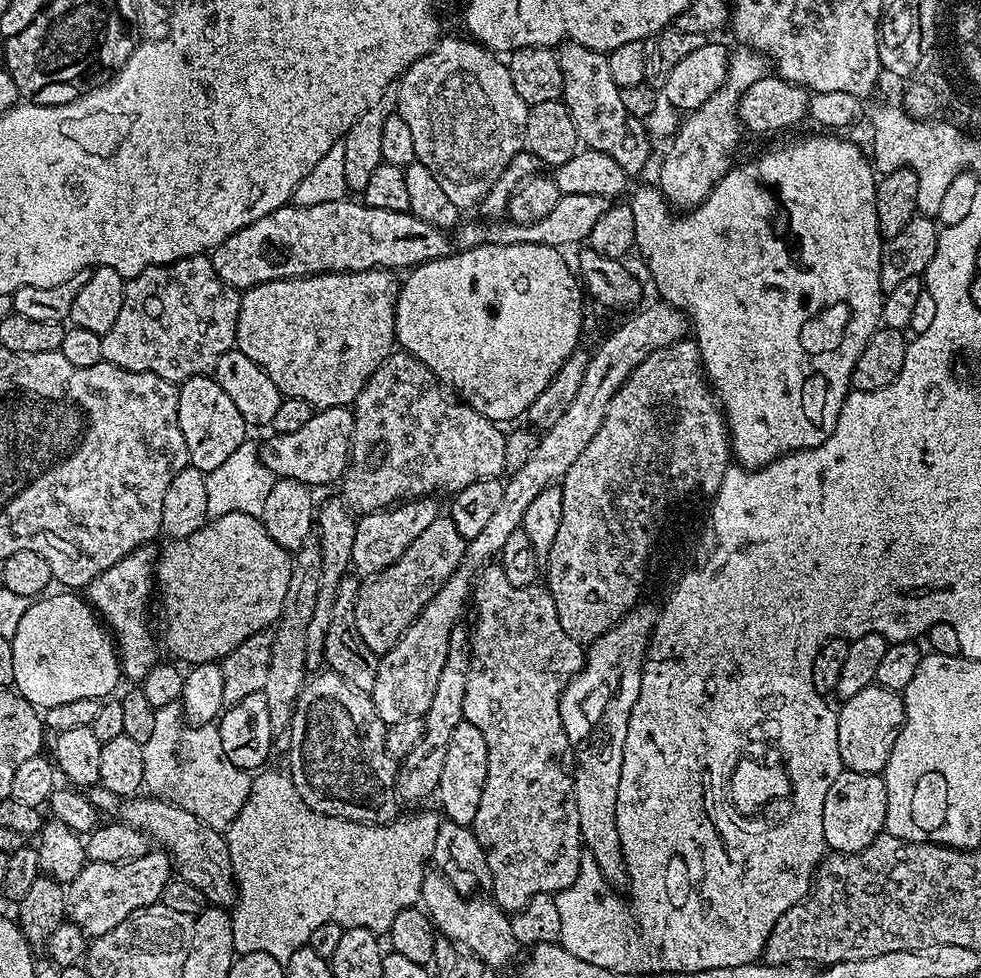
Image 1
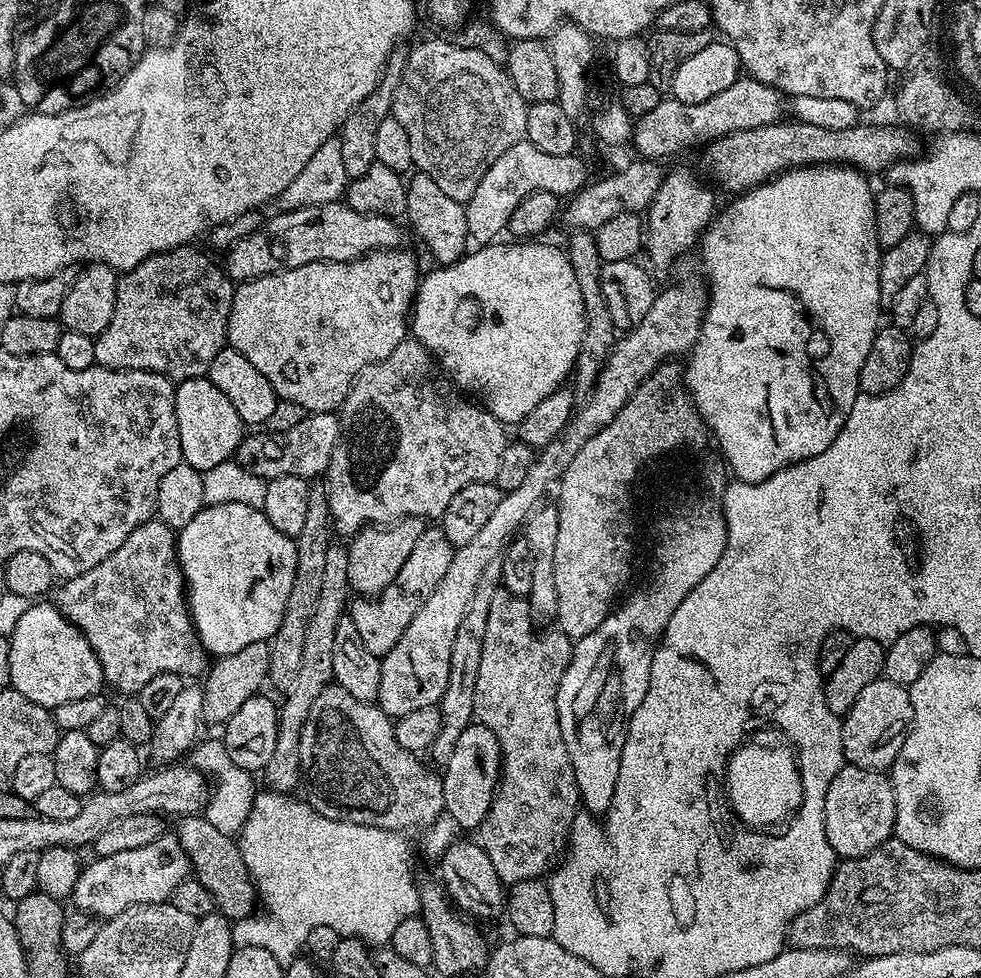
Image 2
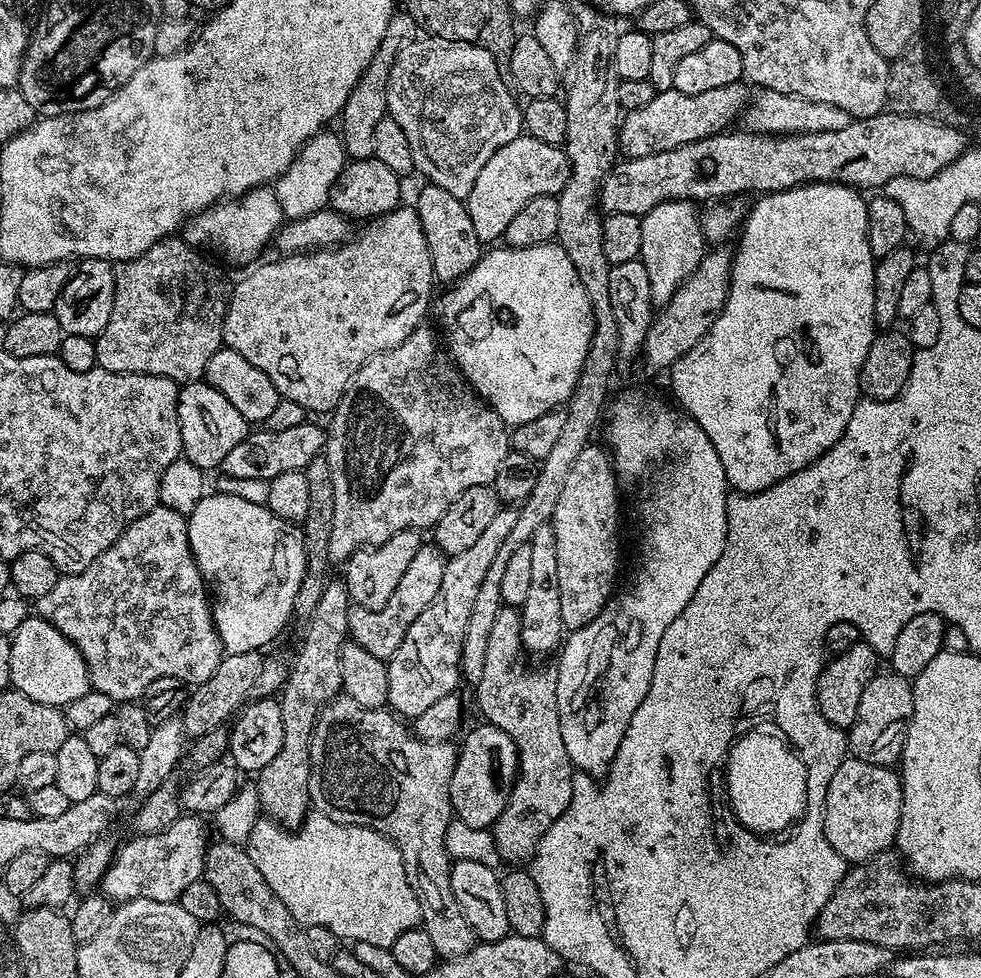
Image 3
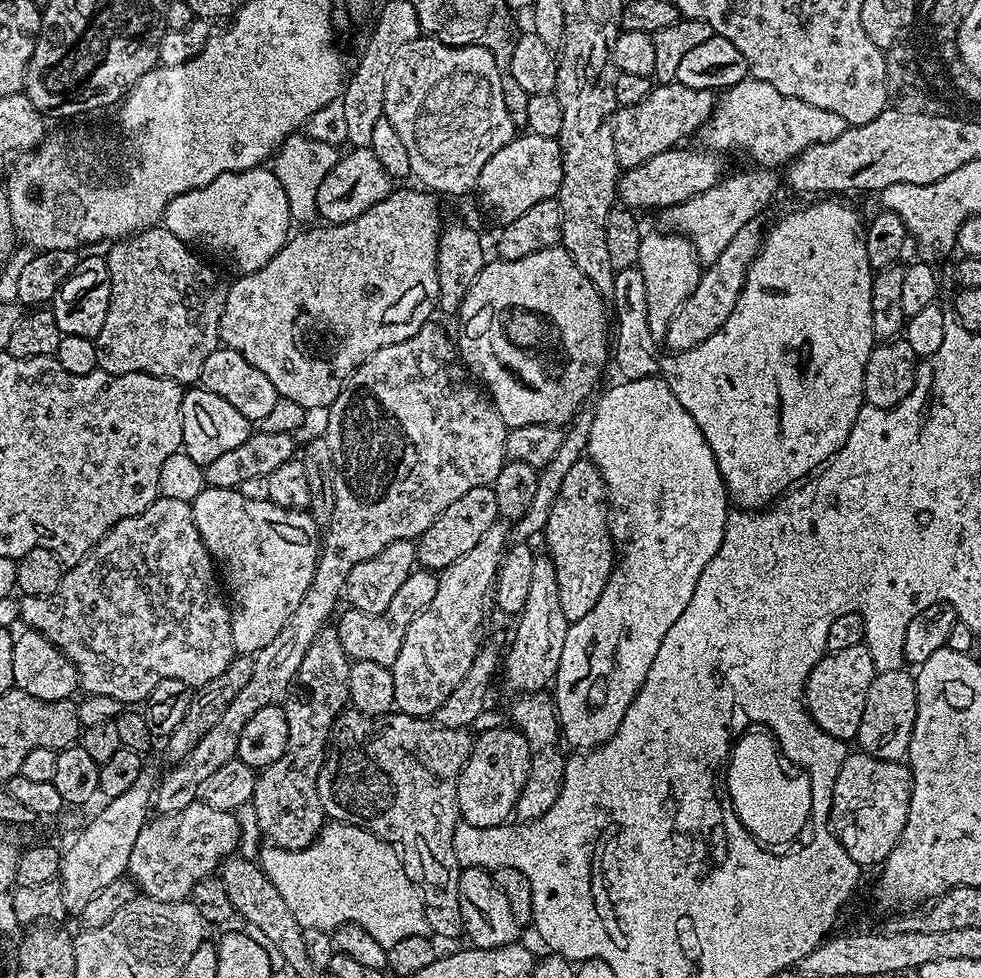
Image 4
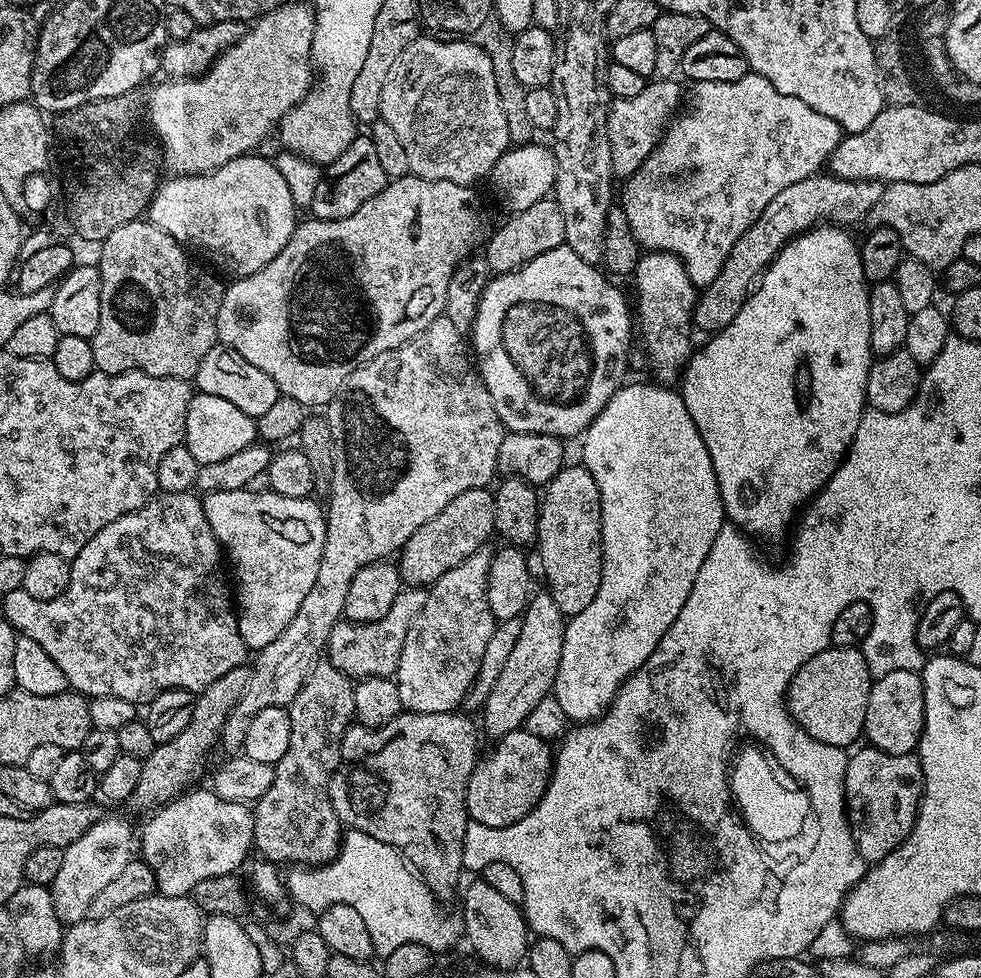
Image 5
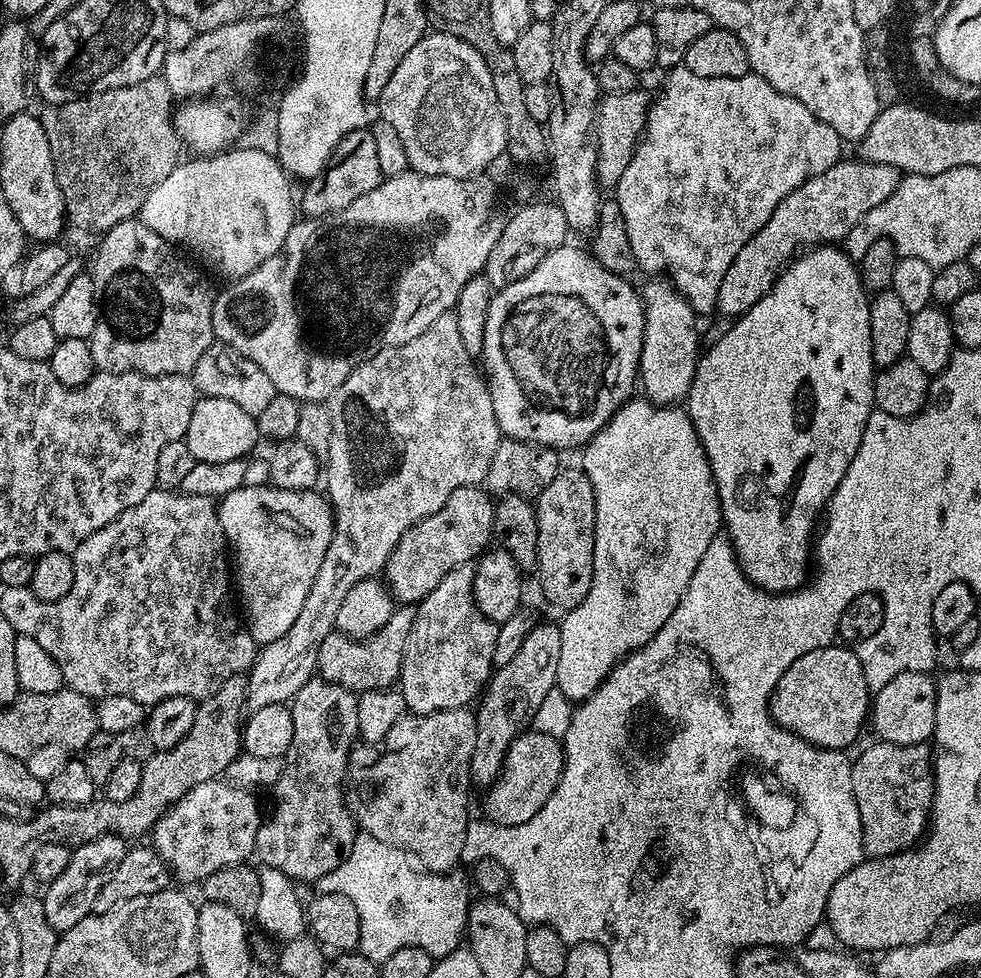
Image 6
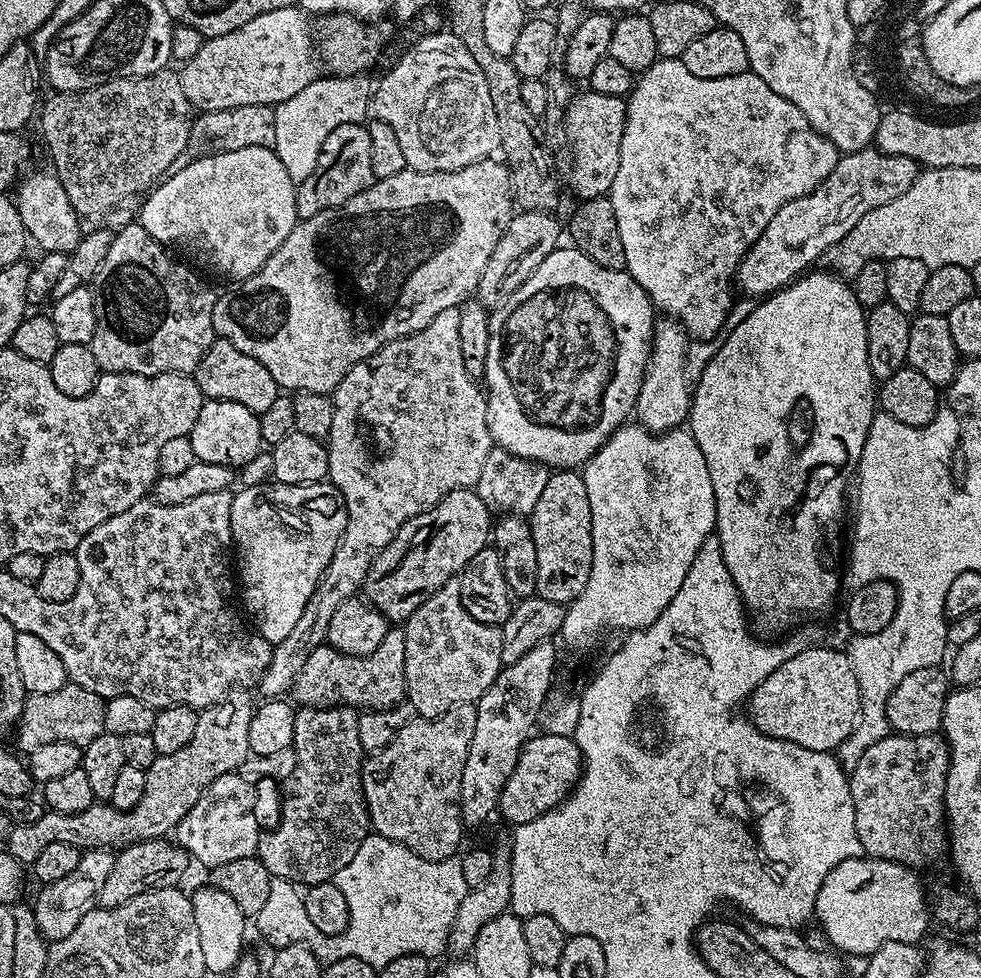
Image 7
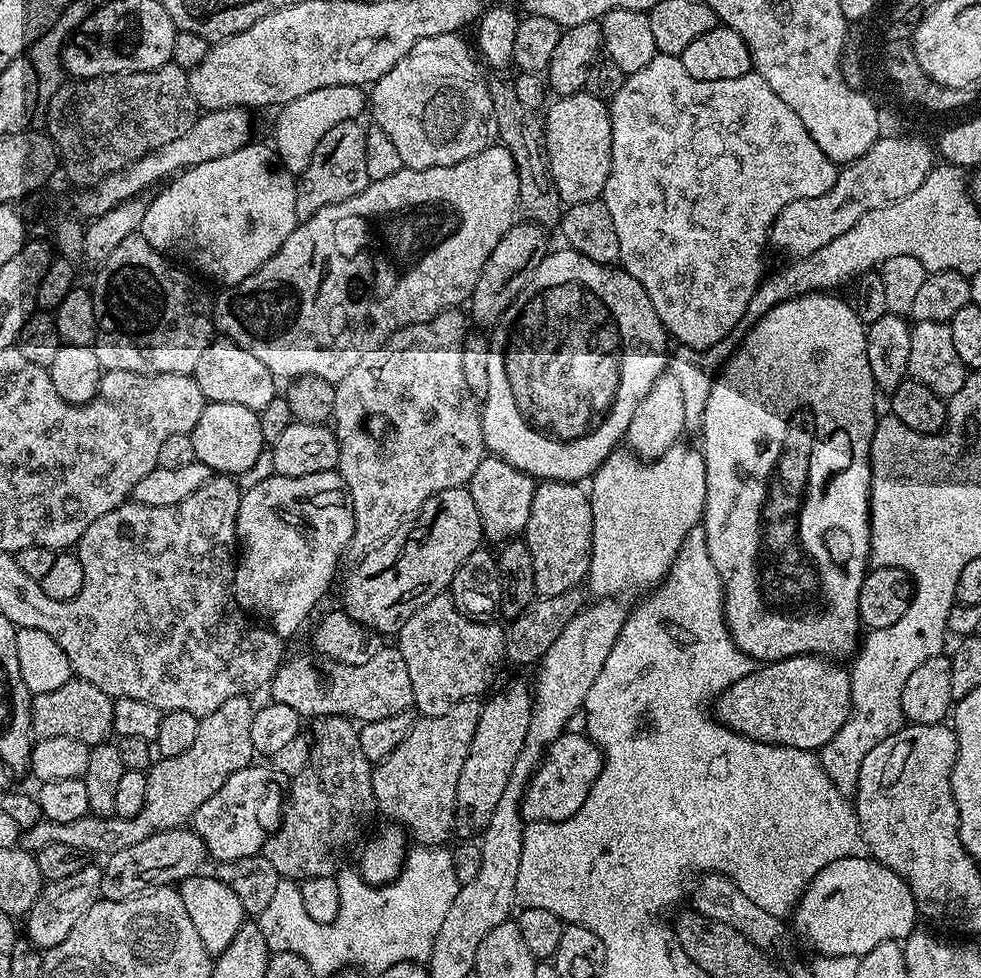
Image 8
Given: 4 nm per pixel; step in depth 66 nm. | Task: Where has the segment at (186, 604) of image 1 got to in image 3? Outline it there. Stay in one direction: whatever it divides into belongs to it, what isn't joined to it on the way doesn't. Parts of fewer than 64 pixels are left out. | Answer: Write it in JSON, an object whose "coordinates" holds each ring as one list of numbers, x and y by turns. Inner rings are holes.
{"coordinates":[[213,492,213,496,212,493,204,495,198,506,187,513,190,550,198,570,204,575,204,583,214,590,212,617,225,653,233,656,260,652,271,640,278,639,288,619,293,619,294,598,298,598,298,588,306,574,304,534,293,521,275,516,267,504,246,502,246,498,238,498,229,492]]}

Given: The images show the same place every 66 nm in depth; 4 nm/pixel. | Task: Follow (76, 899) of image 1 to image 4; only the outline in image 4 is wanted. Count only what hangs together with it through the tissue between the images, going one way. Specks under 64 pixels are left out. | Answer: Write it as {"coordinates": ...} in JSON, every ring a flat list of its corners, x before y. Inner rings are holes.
{"coordinates":[[197,802,186,810,149,819,134,841,134,850,130,850,127,875,147,899,179,904,187,901,194,885,209,879,239,846,240,827,235,815]]}

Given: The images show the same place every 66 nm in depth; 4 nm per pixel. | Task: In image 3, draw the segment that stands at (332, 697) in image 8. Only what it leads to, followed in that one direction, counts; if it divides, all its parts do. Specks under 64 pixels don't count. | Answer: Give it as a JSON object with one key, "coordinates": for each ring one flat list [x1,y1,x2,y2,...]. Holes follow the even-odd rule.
{"coordinates":[[421,543,418,554,414,554,414,558,410,562,410,570,406,570,406,574,402,574,402,582,398,582,398,590,394,590,394,595,390,598,390,602,386,602,386,606,382,606,378,610,349,607,348,634,351,643,366,646,366,650,370,650,370,654,374,654,374,658,385,662,391,660,397,646,402,642,406,630,410,630,414,618,418,618,418,614,422,614,422,610,431,602,434,594,438,594,445,563,446,557,435,543]]}

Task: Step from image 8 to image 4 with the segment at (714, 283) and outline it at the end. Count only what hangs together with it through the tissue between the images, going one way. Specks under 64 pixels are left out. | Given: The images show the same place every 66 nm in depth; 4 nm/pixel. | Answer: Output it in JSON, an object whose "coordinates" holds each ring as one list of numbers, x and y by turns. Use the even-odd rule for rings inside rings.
{"coordinates":[[749,78,723,89,719,93,710,118,700,127,699,139,704,139,702,144,705,149,717,154,745,152,760,168,752,168,749,172,736,172,733,176,725,175,710,190,681,204,675,204,672,208,663,209,663,227,686,236,695,246,697,258,705,265,712,264,718,258,718,254,726,250,734,234,738,234,738,230,742,230,742,226,746,226,751,220,757,219,761,215,759,212,771,202,772,195,776,192,776,176,768,168,783,169,791,164,795,156,802,154,802,150,822,142,834,142,834,138,838,138,838,134,842,134,848,127,850,126,846,118,841,118,830,110,818,110,818,106,810,106,810,102,802,102,802,98,790,98,786,94,781,94,779,90,774,90,774,86,770,86,770,82]]}

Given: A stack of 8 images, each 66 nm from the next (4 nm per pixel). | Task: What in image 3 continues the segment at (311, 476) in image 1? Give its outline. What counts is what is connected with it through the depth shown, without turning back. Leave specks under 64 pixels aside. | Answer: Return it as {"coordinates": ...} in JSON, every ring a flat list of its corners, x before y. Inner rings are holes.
{"coordinates":[[305,422,293,426,290,430,249,431,248,435,226,454,222,465,223,475,230,478,258,478,259,480,272,480,283,472,303,472,309,462,321,455,326,448,326,432,323,427]]}

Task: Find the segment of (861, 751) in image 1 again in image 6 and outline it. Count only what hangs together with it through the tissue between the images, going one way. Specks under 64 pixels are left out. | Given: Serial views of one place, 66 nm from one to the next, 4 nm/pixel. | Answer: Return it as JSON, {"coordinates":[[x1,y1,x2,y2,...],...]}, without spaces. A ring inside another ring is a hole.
{"coordinates":[[927,671,903,672,898,678,890,678,882,690,874,693,870,700,870,728,877,732,879,739,885,744,898,746,914,746,928,744,936,734,936,680,928,677]]}

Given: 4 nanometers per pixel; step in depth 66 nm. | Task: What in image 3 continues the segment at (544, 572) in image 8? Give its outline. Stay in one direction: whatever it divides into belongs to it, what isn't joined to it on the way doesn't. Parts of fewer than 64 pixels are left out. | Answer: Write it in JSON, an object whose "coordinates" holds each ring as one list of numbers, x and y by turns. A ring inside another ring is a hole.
{"coordinates":[[592,442,578,454,574,466,570,466,570,474,566,474,562,495,550,521,558,550,558,599,562,601,562,622,568,630,586,626,598,618,617,587,620,536,616,533,616,519,620,516,621,485,611,455,601,445,600,448]]}

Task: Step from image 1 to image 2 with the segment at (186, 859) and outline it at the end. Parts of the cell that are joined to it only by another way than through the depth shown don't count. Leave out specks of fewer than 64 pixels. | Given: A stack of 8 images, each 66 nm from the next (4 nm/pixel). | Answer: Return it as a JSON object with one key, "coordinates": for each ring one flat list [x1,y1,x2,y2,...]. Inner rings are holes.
{"coordinates":[[202,814,183,817,177,824,180,825,174,828,174,832,186,850,194,879,210,890,218,911,233,922,253,915,258,908,258,889,250,878,250,870,246,870,246,862,242,862,239,843,233,837,221,834,215,826,210,826]]}

